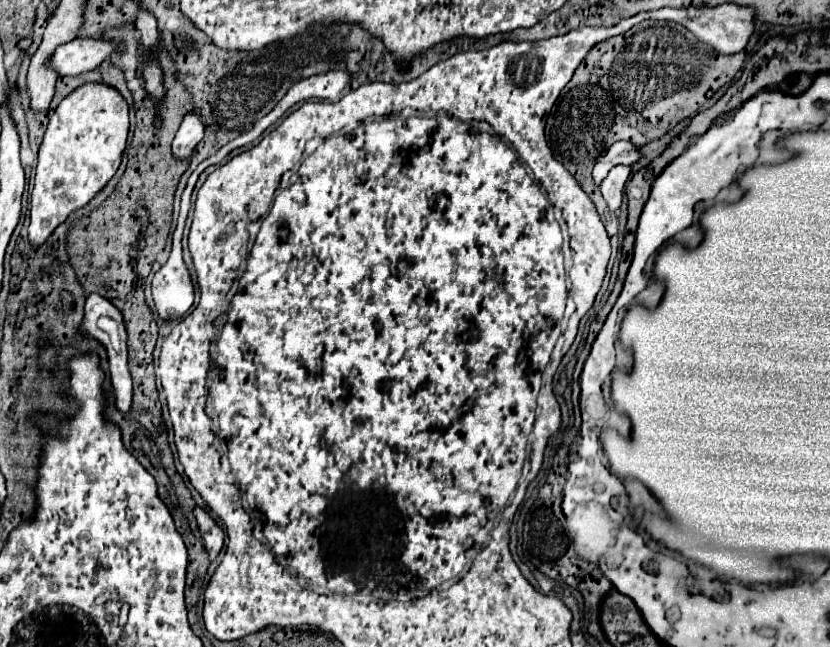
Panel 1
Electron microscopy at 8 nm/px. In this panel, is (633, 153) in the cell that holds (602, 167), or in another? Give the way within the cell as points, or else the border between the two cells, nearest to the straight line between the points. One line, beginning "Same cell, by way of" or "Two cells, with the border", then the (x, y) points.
Same cell, by way of (614, 159)

